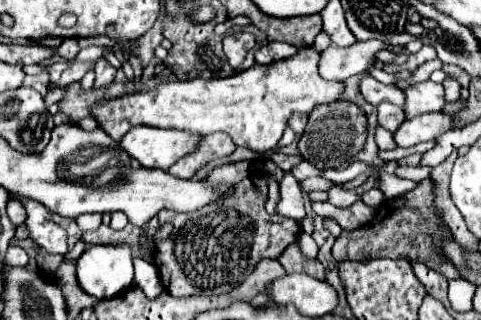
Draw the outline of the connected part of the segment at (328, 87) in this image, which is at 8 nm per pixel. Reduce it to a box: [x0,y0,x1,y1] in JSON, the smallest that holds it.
[89,47,343,153]

